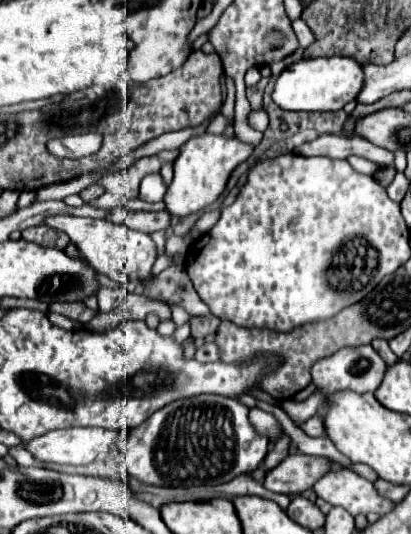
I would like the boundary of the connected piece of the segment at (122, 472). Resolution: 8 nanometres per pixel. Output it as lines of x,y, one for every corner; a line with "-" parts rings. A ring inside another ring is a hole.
103,428
53,430
53,432
35,436
33,440
25,442
25,450
29,450
35,460
41,460
45,464
73,464
73,466
57,466
55,468
57,472
77,472
85,476
121,480
122,482
126,482
131,476
125,464
127,448
129,448
128,438
127,444
120,443
120,438
115,438
111,430
103,430

